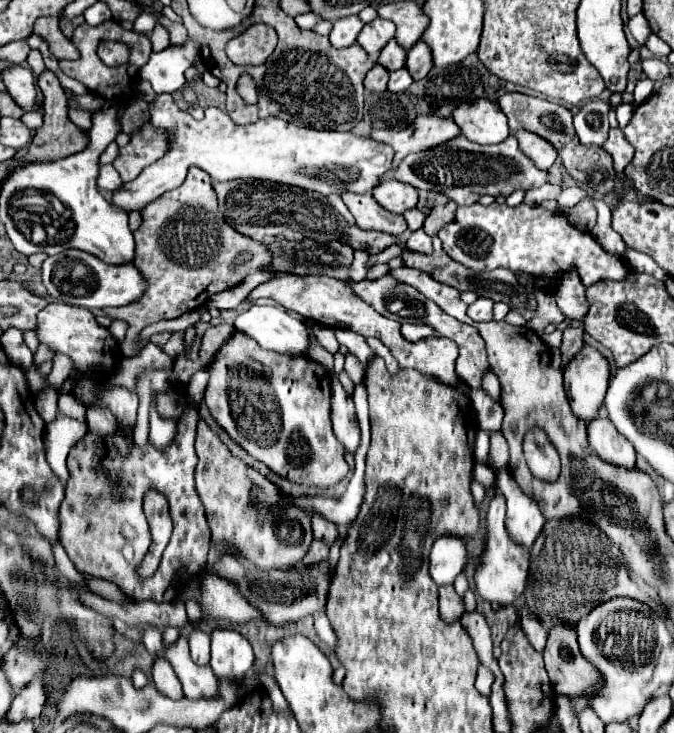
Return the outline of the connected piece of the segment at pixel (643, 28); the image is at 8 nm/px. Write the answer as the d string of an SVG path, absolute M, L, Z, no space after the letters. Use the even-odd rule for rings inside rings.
M636 14L634 18L630 18L628 20L628 28L630 28L630 32L632 32L632 36L636 38L638 44L644 44L648 40L648 36L652 34L652 30L650 30L644 14Z

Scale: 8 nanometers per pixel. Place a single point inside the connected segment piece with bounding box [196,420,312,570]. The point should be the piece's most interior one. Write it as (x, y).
(236, 498)

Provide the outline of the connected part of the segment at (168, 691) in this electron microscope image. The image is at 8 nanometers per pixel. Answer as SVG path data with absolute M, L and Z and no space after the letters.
M156 658L154 668L152 668L152 684L168 698L178 700L184 698L182 694L182 684L178 680L178 676L174 674L174 668L170 666L170 662L166 662L164 658Z

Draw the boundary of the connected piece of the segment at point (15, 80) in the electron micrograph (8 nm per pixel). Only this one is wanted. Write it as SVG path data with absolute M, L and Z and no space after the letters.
M10 66L2 72L2 78L8 88L8 94L24 112L42 112L42 108L38 106L38 98L36 98L34 76L28 68Z

